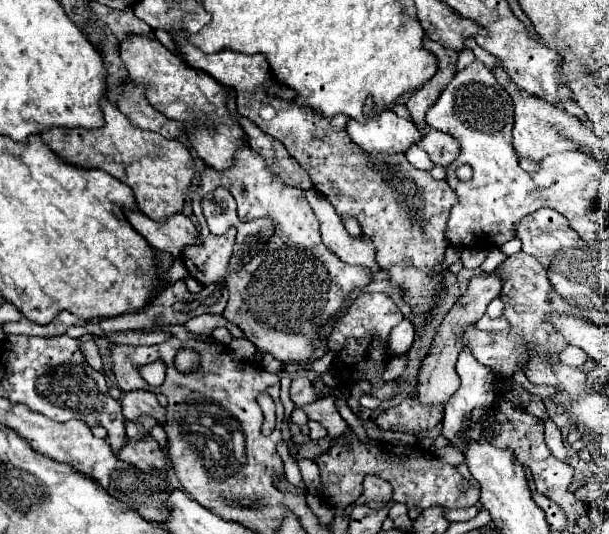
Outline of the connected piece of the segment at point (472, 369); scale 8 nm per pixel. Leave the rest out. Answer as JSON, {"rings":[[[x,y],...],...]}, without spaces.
{"rings":[[[463,347],[463,351],[459,353],[457,373],[459,373],[459,377],[461,377],[461,387],[453,393],[453,397],[451,397],[451,399],[447,401],[447,405],[445,405],[445,411],[443,411],[443,437],[447,437],[451,445],[455,445],[455,447],[459,447],[461,451],[465,451],[465,449],[467,449],[467,441],[479,437],[479,431],[481,431],[477,423],[471,423],[471,421],[467,419],[467,415],[469,415],[473,409],[477,409],[477,407],[489,409],[489,407],[493,405],[493,401],[495,401],[495,395],[493,395],[493,393],[495,393],[495,387],[493,387],[493,383],[495,383],[495,377],[497,377],[497,375],[493,373],[493,369],[481,365],[481,363],[471,355],[471,349],[469,349],[469,347]]]}

